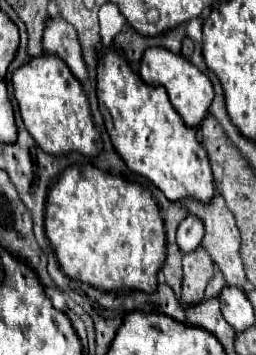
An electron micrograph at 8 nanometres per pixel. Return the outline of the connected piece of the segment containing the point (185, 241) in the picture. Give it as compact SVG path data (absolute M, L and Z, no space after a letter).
M188 215L178 225L176 239L178 239L178 247L182 253L192 253L194 249L200 247L202 239L204 239L204 223L198 217Z

